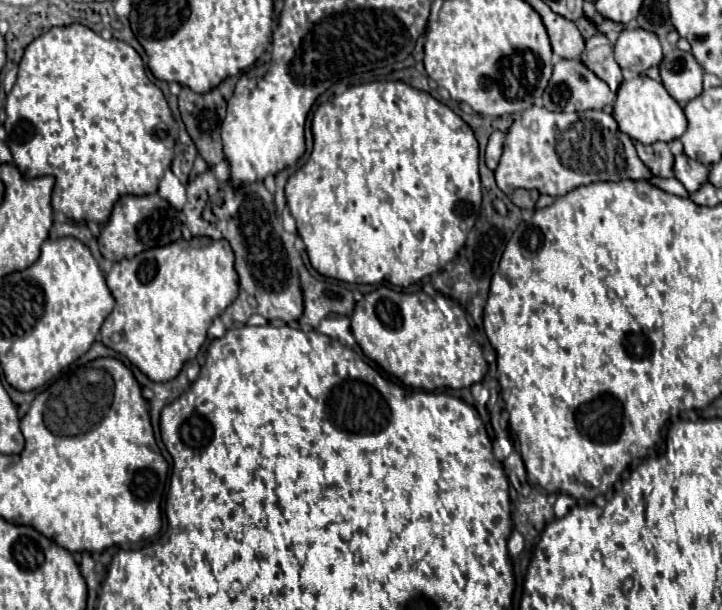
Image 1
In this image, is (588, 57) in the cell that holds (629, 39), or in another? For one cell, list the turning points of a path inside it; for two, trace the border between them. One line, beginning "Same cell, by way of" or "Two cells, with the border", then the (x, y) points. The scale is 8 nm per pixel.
Two cells, with the border (614, 40), (615, 59), (616, 62), (620, 65), (620, 68), (625, 73)

